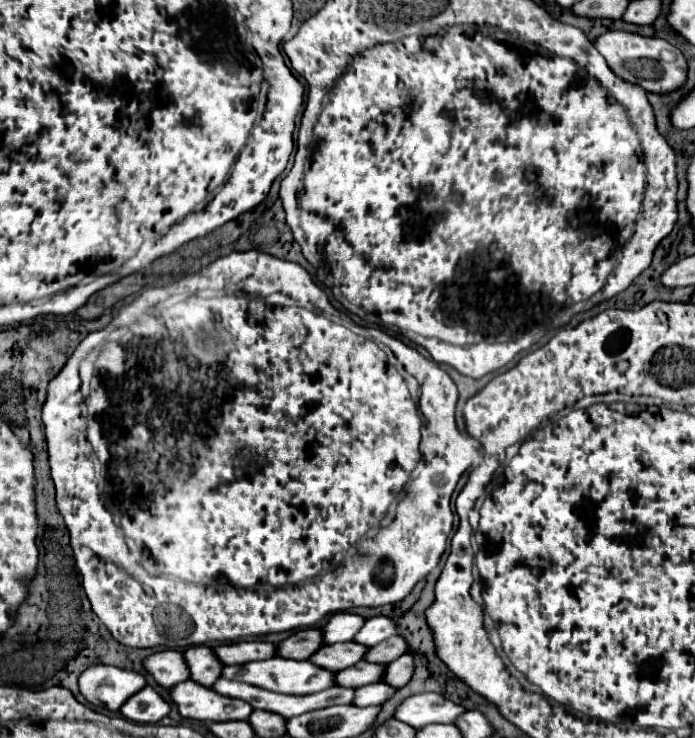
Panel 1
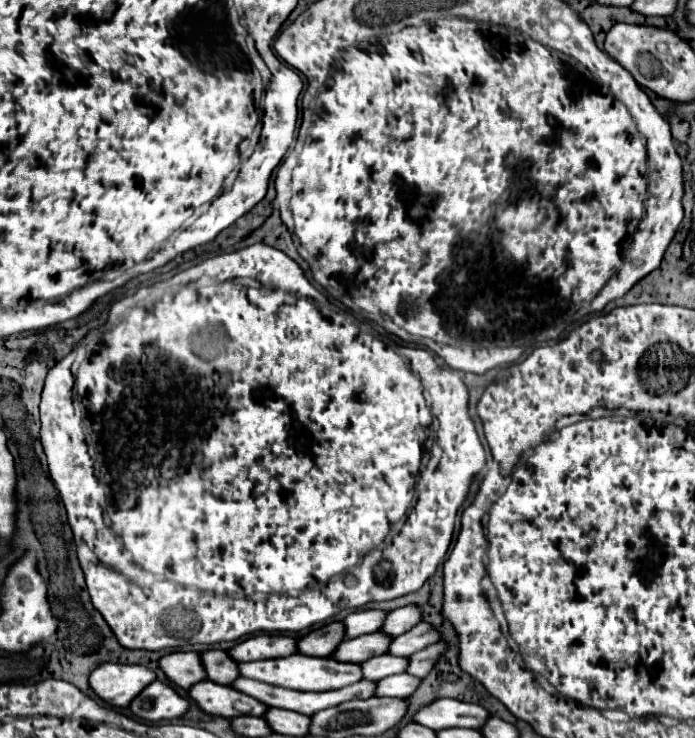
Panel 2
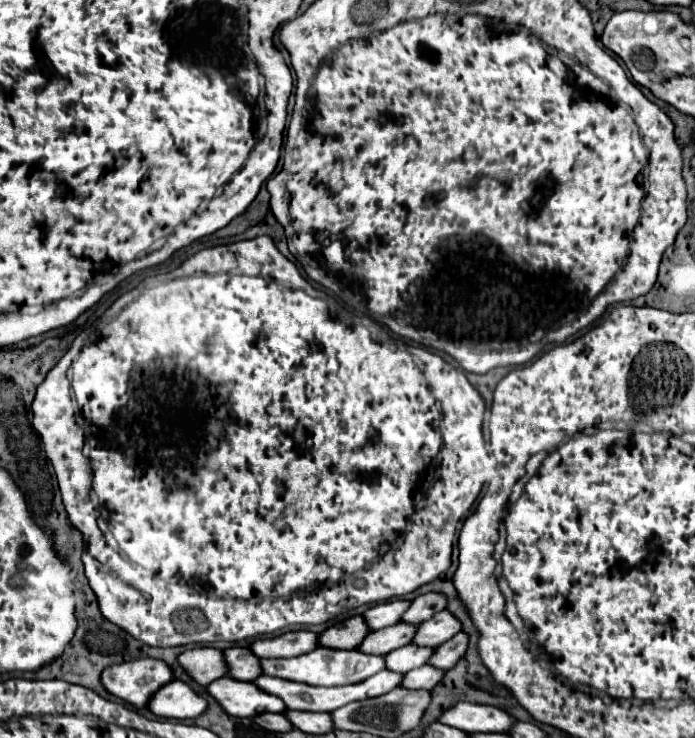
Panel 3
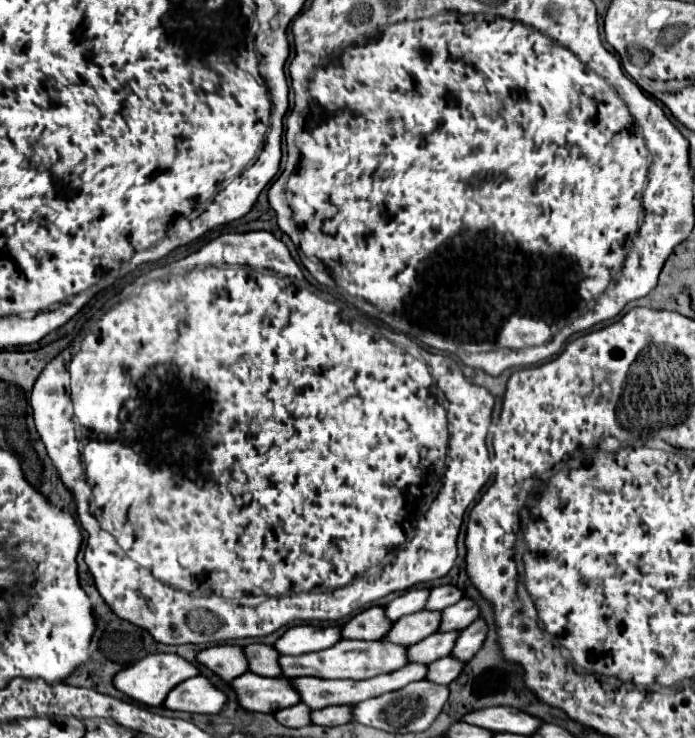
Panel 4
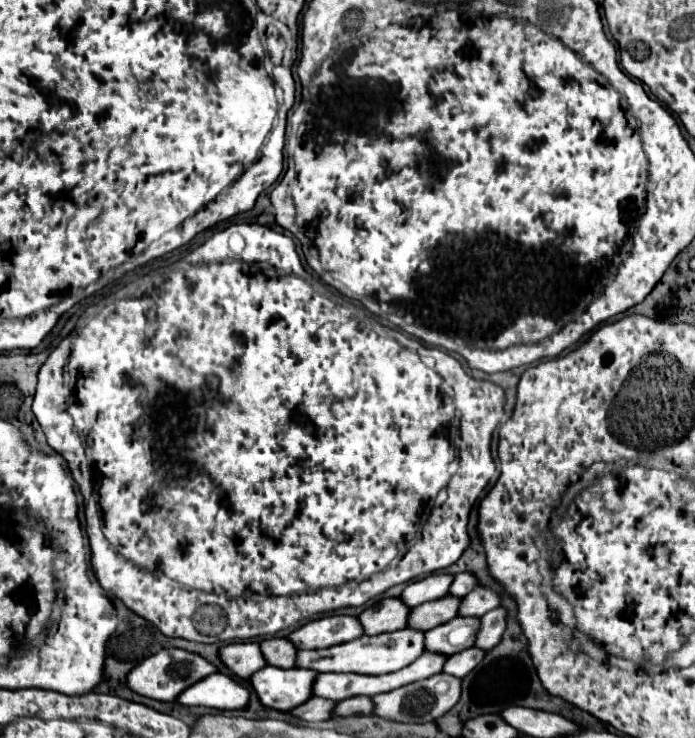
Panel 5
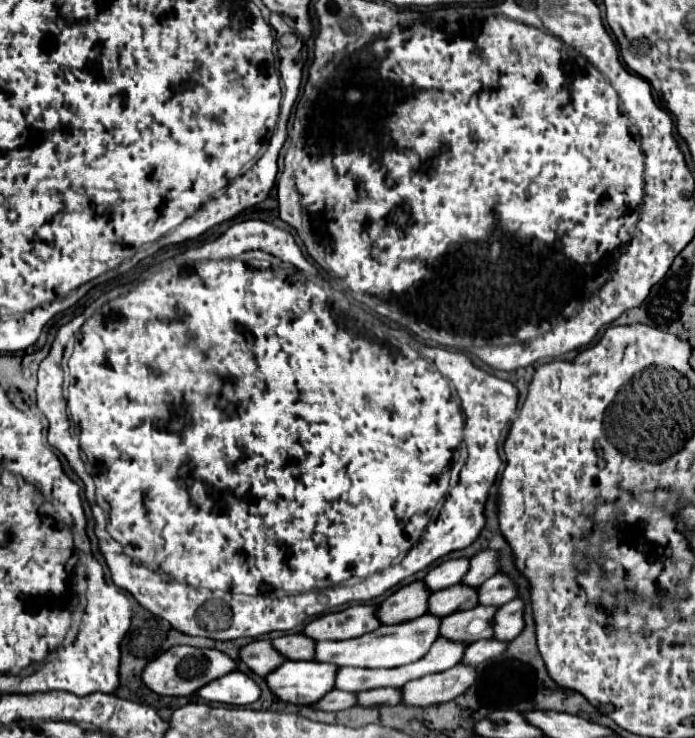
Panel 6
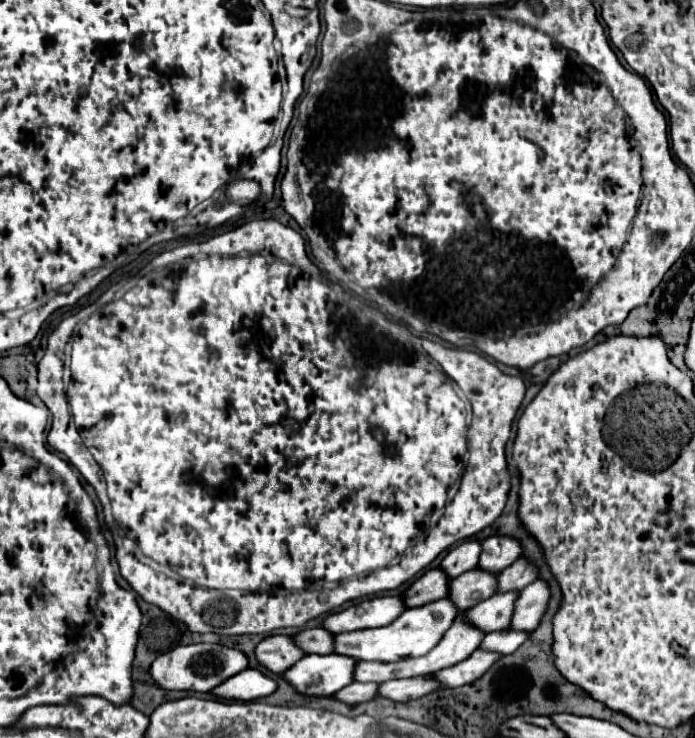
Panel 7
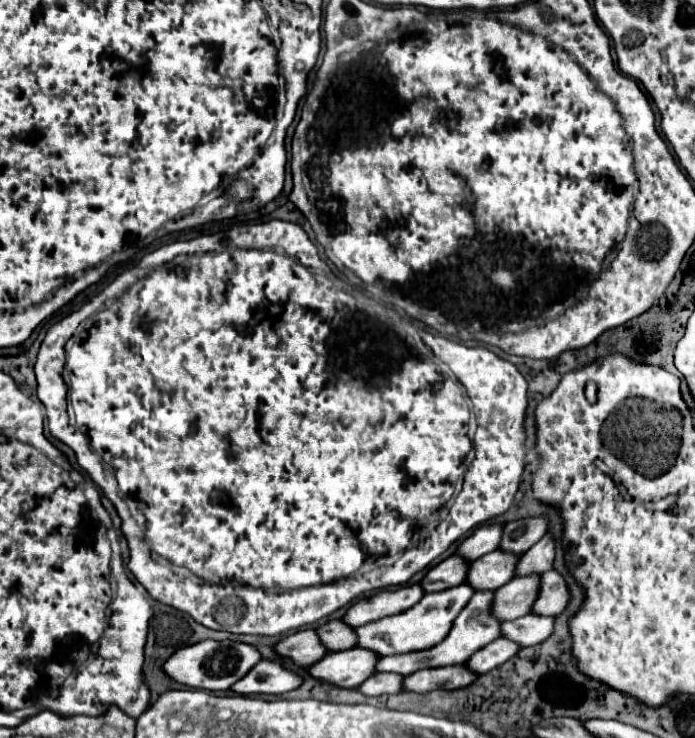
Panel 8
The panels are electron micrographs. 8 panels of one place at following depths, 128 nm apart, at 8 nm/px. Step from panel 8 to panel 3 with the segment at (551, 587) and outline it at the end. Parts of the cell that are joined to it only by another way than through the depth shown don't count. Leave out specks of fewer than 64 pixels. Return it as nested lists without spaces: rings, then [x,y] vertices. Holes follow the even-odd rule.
[[[458,632],[454,638],[450,638],[448,642],[440,644],[434,652],[434,656],[430,658],[428,664],[436,666],[436,668],[444,668],[450,670],[452,664],[456,664],[456,660],[460,660],[460,656],[464,656],[468,648],[468,634],[466,632]]]

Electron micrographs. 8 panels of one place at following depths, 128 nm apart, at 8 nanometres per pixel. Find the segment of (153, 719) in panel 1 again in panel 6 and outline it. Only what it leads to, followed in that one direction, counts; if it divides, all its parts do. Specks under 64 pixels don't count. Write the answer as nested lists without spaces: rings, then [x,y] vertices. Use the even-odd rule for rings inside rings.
[[[230,672],[196,692],[208,702],[246,706],[260,698],[260,686],[244,672]]]

